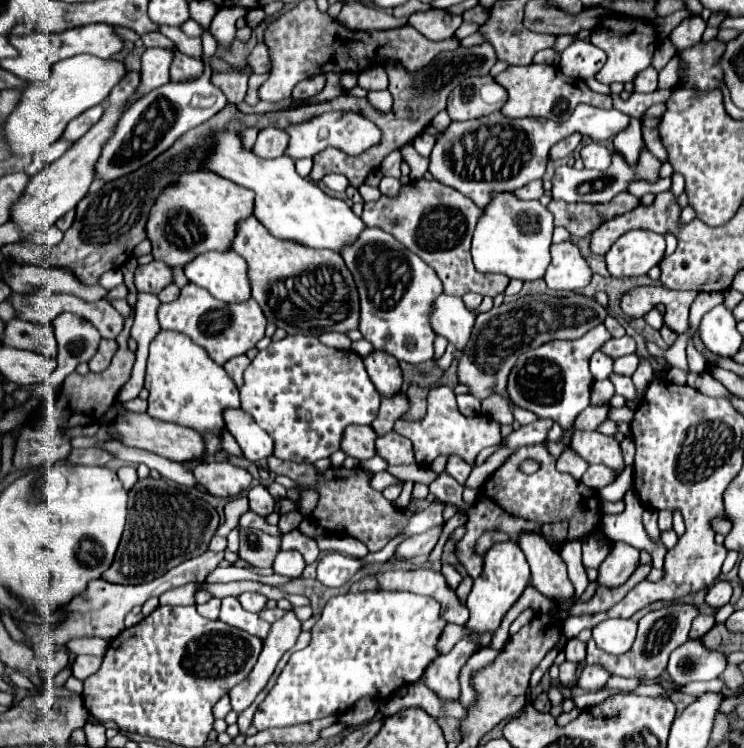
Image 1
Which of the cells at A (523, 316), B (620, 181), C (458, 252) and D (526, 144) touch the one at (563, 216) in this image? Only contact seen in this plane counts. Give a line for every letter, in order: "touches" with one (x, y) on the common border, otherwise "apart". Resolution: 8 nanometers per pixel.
A: apart
B: touches (588, 202)
C: apart
D: apart

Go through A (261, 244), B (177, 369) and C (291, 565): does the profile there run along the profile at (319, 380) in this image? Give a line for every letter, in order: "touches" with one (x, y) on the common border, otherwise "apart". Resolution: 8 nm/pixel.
A: touches (304, 334)
B: touches (239, 397)
C: apart

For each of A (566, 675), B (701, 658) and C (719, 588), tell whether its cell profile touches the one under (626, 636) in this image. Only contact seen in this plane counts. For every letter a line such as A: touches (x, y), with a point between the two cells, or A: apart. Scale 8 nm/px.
A: apart
B: apart
C: apart

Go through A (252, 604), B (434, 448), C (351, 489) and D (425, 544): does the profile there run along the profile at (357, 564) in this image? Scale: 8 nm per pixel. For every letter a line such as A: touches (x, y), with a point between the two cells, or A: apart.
A: apart
B: apart
C: touches (386, 545)
D: touches (397, 546)

